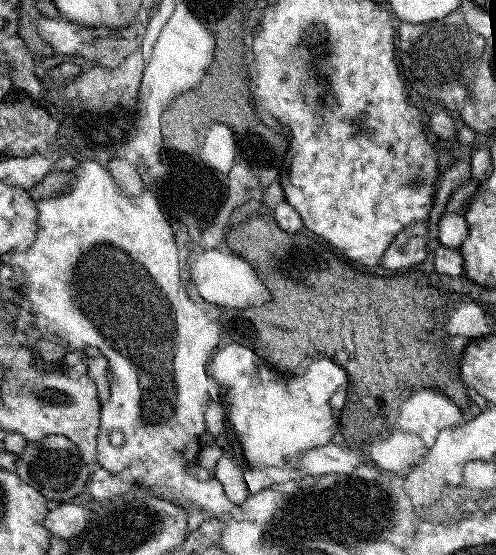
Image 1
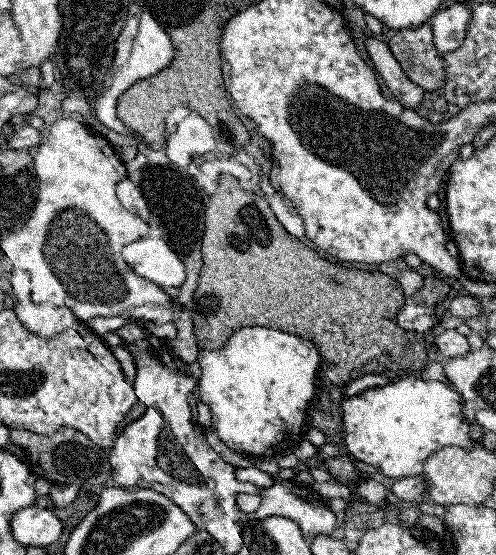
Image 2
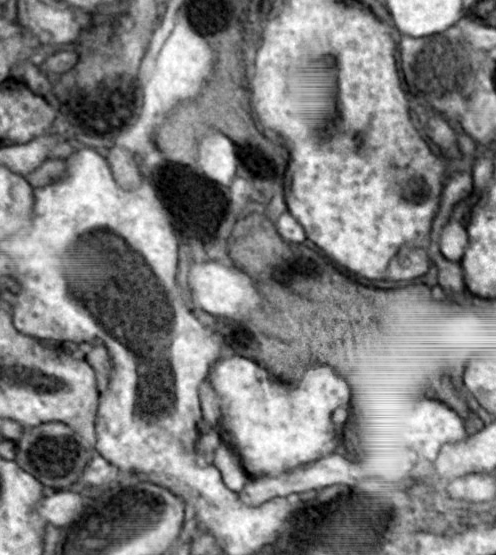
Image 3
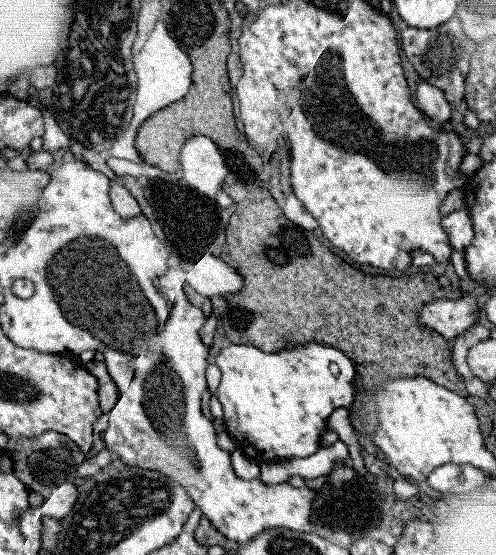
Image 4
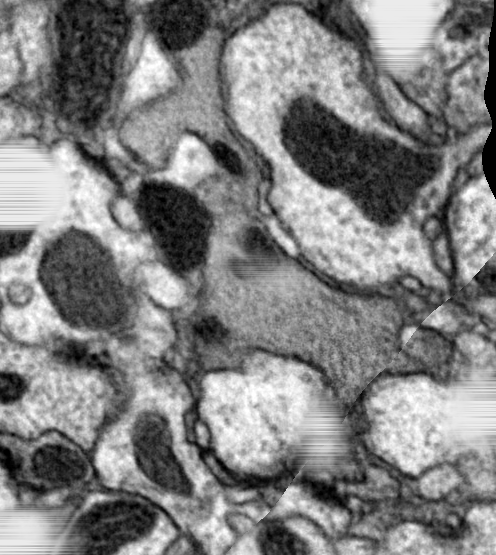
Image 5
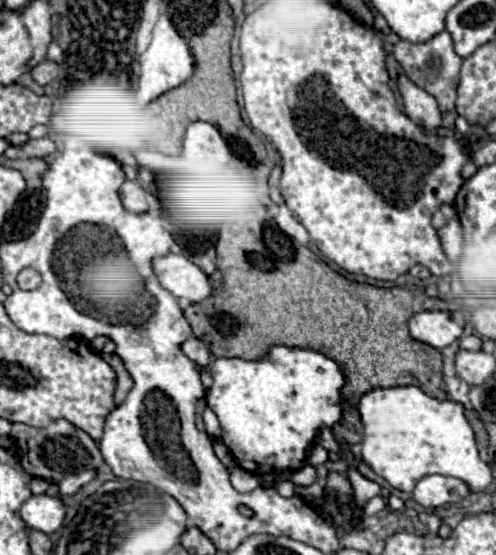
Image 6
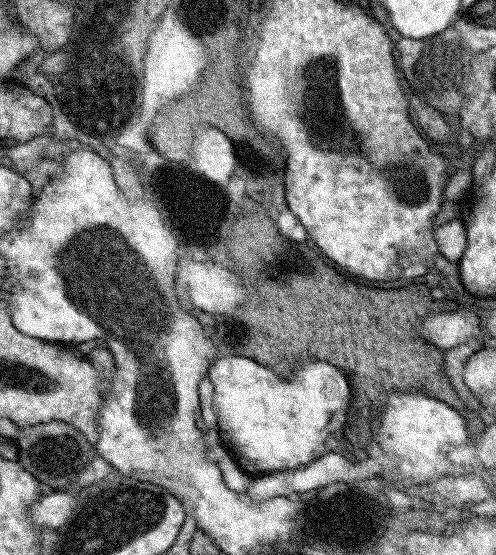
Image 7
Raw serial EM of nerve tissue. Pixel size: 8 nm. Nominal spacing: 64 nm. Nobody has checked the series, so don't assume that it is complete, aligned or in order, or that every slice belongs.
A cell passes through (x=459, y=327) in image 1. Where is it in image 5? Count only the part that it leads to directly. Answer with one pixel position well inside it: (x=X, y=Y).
(x=442, y=316)

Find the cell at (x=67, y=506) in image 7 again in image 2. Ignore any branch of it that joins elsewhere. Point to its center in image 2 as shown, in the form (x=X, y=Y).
(x=32, y=526)

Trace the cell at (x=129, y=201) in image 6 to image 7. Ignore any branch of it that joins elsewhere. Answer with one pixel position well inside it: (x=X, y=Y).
(x=128, y=182)

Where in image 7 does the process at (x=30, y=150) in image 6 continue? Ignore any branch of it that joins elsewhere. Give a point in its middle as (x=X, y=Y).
(x=56, y=150)

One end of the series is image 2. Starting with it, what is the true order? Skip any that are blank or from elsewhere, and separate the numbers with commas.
2, 5, 6, 4, 7, 3, 1

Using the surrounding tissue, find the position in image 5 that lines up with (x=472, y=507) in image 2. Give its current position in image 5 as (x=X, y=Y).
(x=489, y=504)

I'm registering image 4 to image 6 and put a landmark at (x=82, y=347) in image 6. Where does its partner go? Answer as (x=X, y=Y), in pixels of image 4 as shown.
(x=75, y=359)

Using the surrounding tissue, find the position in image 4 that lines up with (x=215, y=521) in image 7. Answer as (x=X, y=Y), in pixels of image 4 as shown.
(x=222, y=509)

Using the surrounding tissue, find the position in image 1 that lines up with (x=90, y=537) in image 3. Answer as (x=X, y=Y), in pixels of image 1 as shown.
(x=92, y=550)

